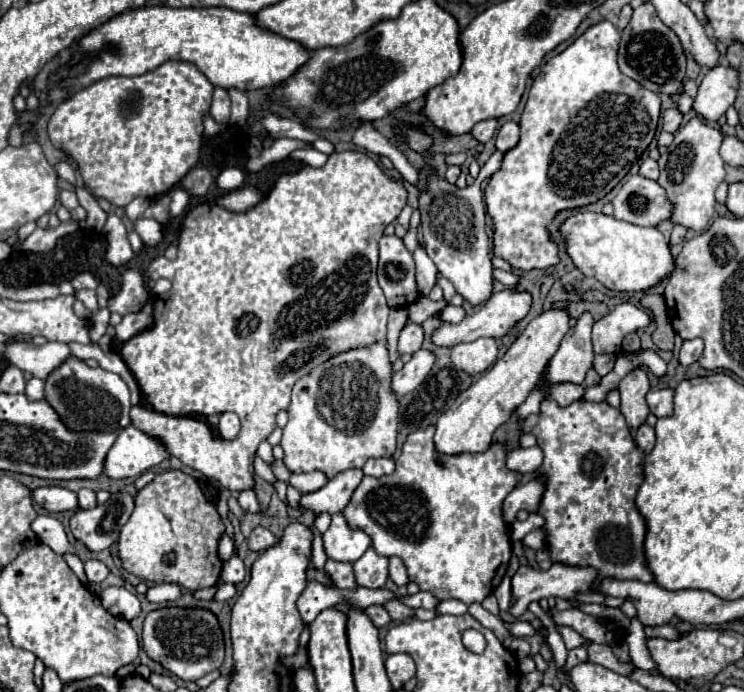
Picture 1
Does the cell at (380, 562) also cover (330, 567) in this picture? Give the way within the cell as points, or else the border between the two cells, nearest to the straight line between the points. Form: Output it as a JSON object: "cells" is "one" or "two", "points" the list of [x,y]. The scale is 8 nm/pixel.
{"cells":"two","points":[[353,564],[355,582],[357,583],[358,587]]}

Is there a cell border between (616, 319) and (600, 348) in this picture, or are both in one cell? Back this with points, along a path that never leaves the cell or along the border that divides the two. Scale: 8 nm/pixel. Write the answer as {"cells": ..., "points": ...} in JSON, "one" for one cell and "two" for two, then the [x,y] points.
{"cells":"one","points":[[611,334]]}

